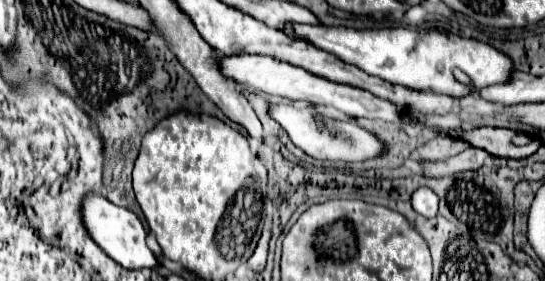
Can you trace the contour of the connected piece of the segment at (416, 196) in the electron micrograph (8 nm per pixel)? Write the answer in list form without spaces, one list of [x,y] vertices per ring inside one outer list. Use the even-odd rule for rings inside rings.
[[[419,187],[413,193],[413,209],[423,217],[435,217],[439,213],[439,199],[429,187]]]

